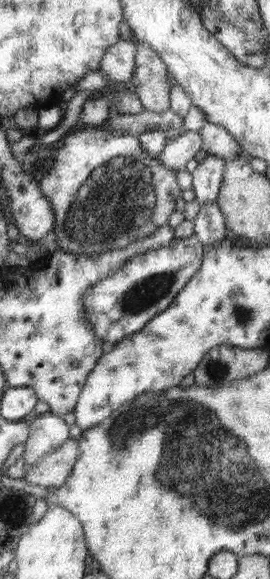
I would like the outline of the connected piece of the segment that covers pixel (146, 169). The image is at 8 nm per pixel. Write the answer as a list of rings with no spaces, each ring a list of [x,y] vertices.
[[[87,127],[84,131],[70,133],[60,141],[54,152],[54,162],[41,176],[38,186],[44,196],[51,200],[54,210],[52,234],[56,237],[59,249],[68,253],[94,255],[116,248],[126,248],[136,240],[155,235],[156,231],[169,224],[174,213],[174,203],[182,195],[174,179],[174,169],[144,150],[139,137],[100,127]]]

